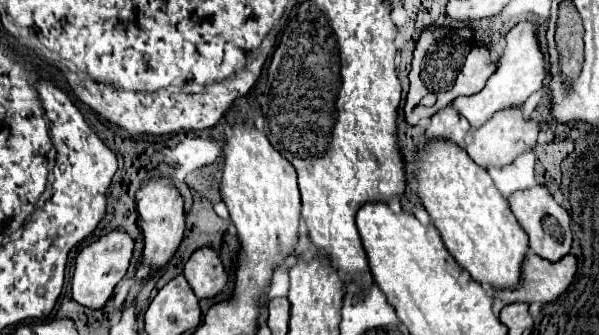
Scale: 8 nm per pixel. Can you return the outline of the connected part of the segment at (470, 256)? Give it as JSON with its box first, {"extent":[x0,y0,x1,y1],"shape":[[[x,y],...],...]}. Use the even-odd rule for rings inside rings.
{"extent":[417,142,529,290],"shape":[[[429,142],[421,154],[417,194],[447,250],[475,282],[497,290],[517,288],[517,280],[521,280],[521,260],[525,260],[525,252],[529,250],[529,238],[487,170],[477,166],[467,152],[453,142]]]}

